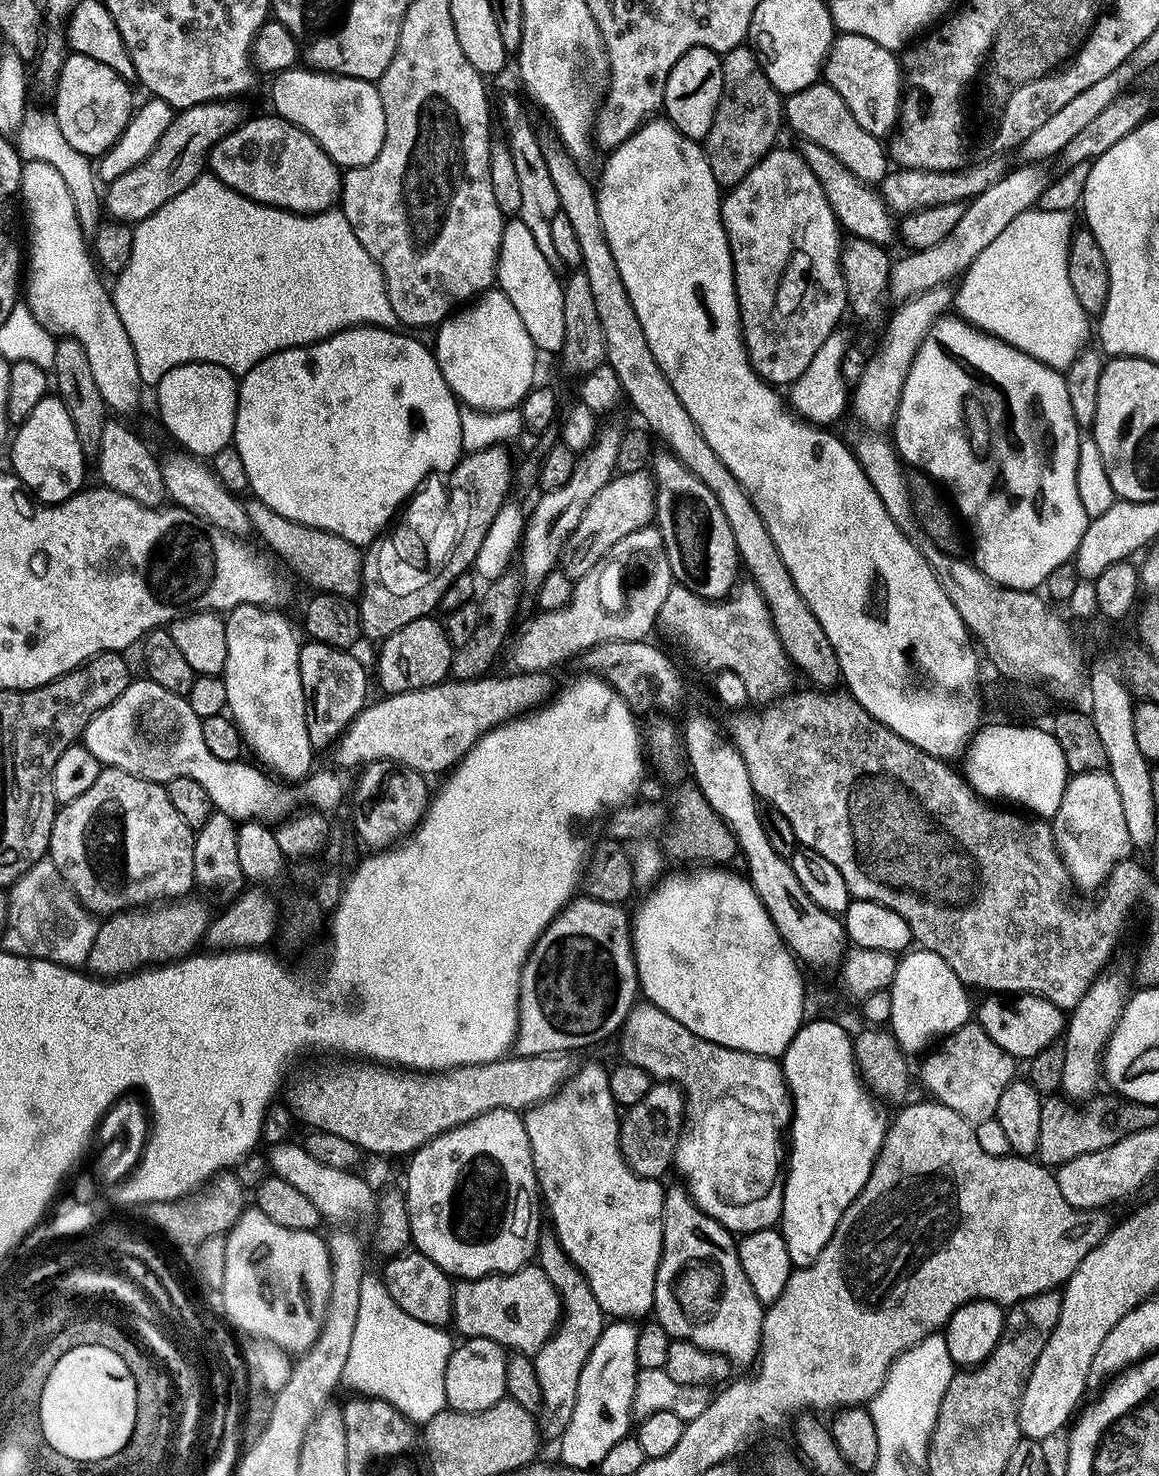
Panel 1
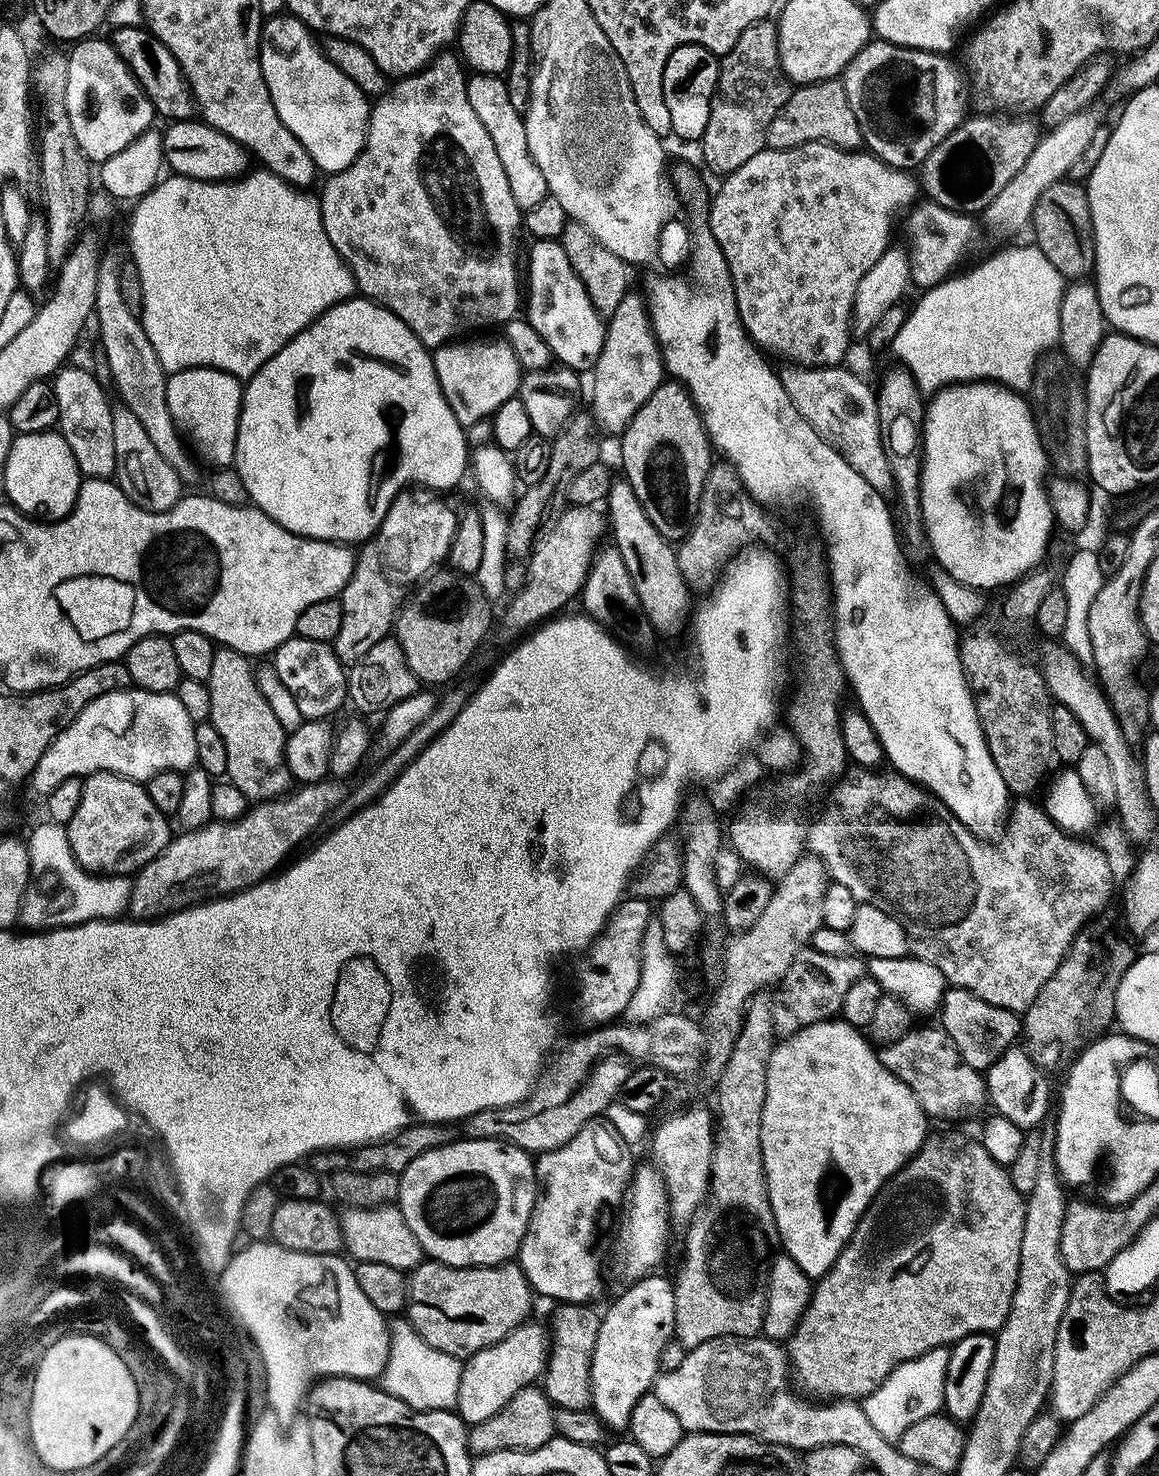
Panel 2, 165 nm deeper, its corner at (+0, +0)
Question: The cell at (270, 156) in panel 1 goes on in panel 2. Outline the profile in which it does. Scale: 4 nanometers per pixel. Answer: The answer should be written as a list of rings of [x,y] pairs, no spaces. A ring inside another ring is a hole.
[[[178,120],[167,125],[162,135],[164,141],[164,164],[178,176],[188,176],[191,180],[235,180],[249,171],[250,153],[234,138],[214,130],[209,124],[193,122],[192,120]]]

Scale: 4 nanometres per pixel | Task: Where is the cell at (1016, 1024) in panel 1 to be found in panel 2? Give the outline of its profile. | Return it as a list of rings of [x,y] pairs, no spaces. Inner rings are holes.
[[[949,987],[945,991],[938,1019],[941,1020],[939,1023],[944,1033],[958,1046],[964,1061],[971,1068],[991,1069],[992,1063],[1002,1058],[1004,1052],[1013,1047],[1022,1036],[1022,1020],[1017,1013],[990,1006],[990,1002],[982,1002],[982,998],[961,988]]]

